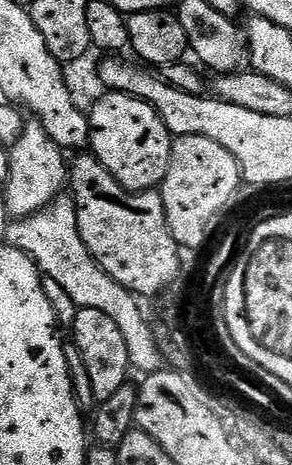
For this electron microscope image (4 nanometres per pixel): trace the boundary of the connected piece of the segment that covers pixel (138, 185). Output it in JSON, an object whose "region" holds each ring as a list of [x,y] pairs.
{"region":[[[107,91],[94,102],[90,118],[89,151],[101,162],[108,174],[130,192],[149,192],[157,189],[168,174],[172,137],[160,114],[148,102],[122,92]]]}

